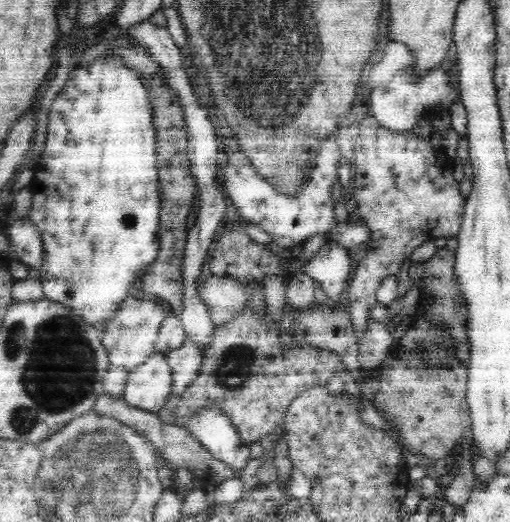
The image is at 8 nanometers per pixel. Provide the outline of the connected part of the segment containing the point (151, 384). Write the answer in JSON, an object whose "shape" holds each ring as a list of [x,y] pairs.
{"shape":[[[155,351],[145,361],[130,371],[125,386],[124,400],[130,406],[157,412],[173,394],[173,370],[166,354]]]}

